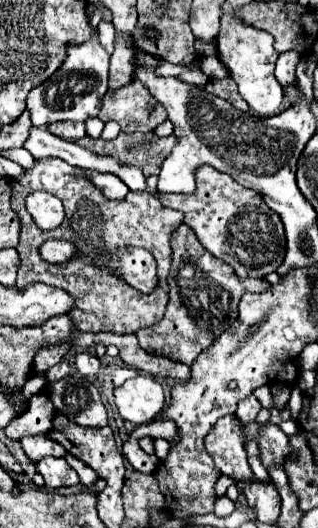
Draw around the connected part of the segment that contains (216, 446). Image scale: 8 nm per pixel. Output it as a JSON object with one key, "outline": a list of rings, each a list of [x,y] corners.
{"outline":[[[227,415],[217,421],[217,425],[213,425],[209,435],[205,437],[205,447],[221,473],[235,477],[237,481],[251,481],[253,471],[247,463],[245,437],[235,415]]]}

